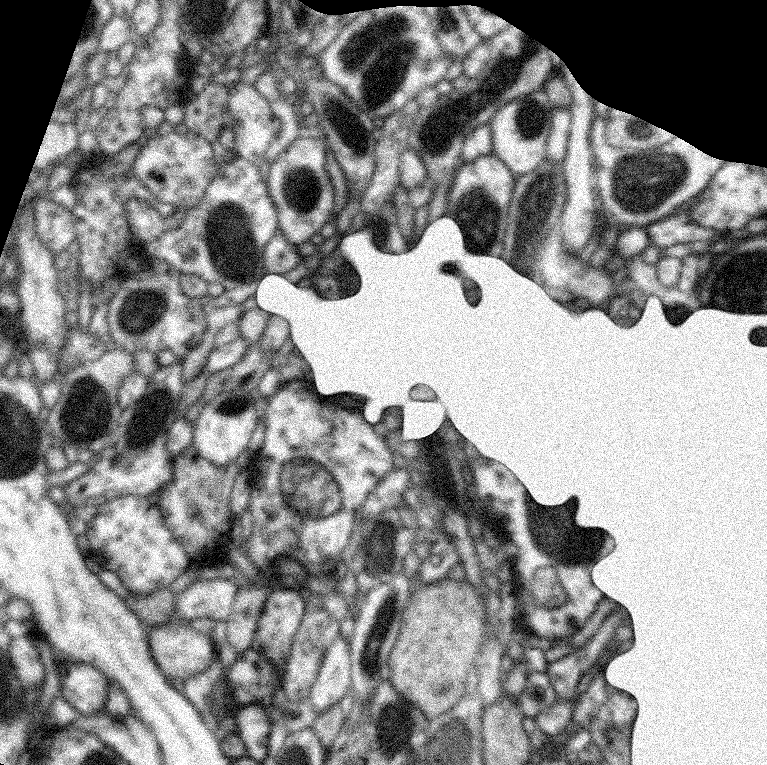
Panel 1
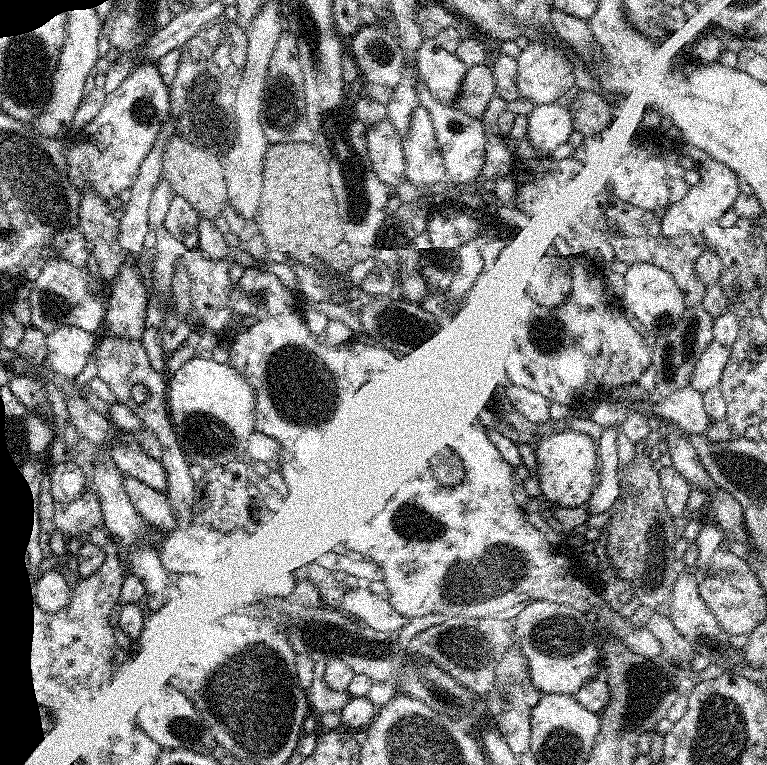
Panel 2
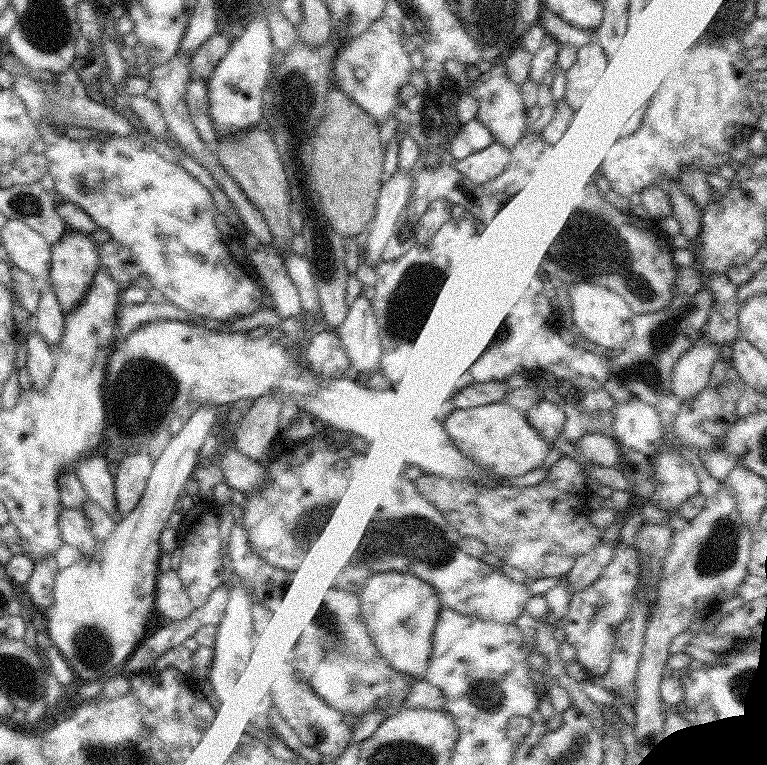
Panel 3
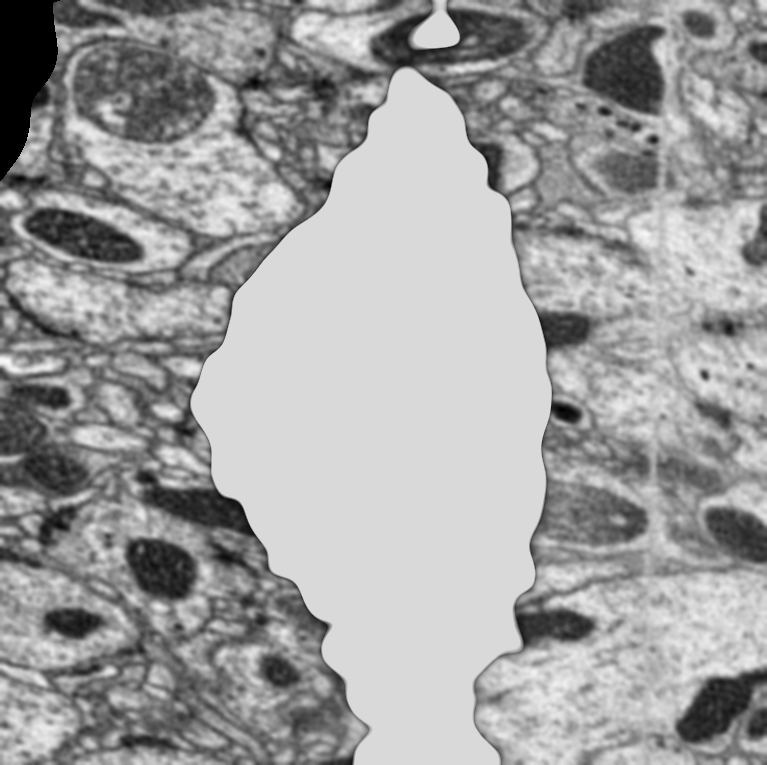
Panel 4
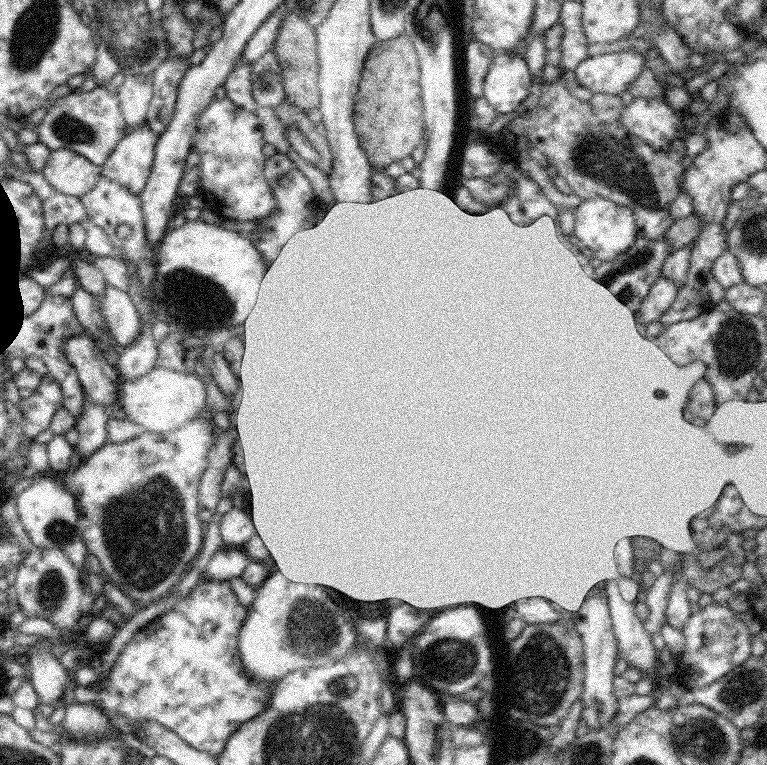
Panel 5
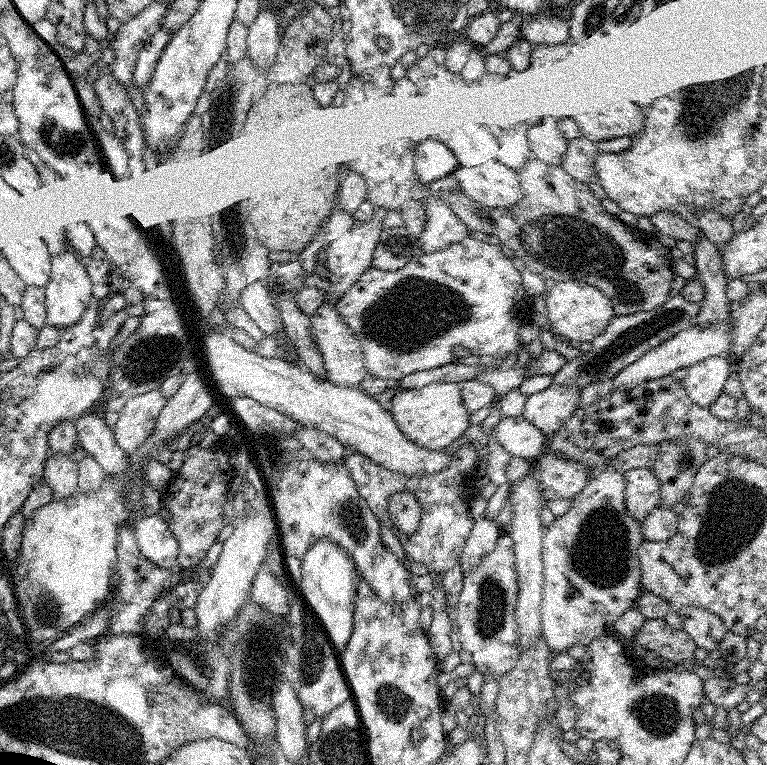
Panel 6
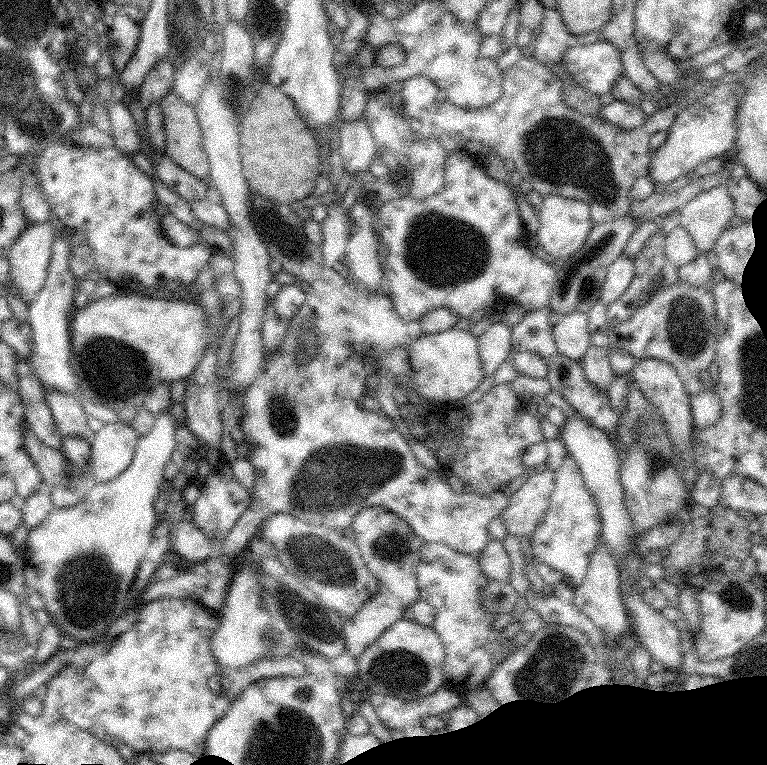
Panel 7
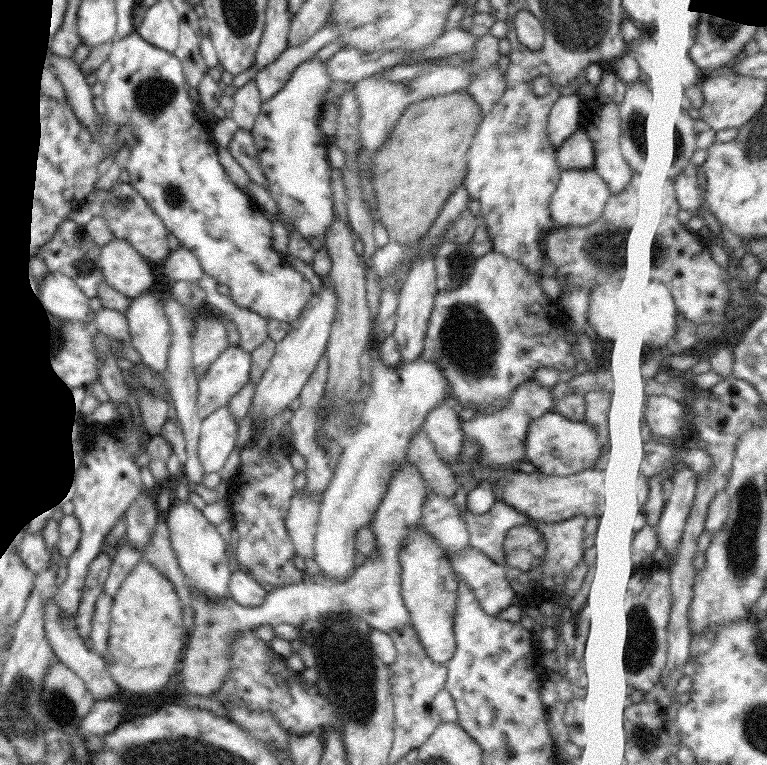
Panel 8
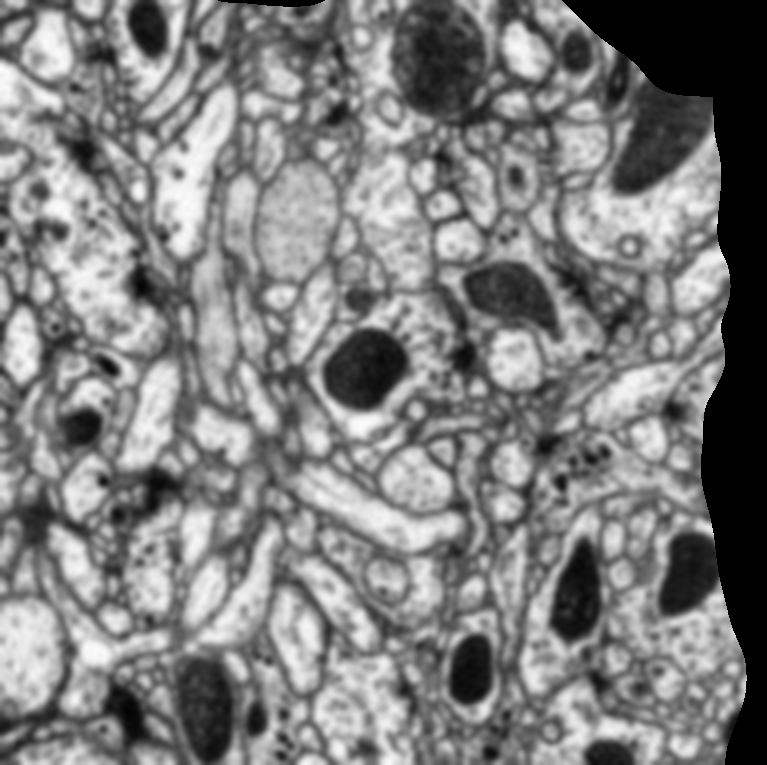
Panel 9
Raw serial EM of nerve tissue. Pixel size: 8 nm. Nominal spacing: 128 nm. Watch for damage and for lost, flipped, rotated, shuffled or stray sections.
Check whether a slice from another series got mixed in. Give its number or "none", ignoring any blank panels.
4

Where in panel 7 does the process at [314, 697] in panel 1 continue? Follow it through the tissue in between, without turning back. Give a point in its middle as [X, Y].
[357, 143]

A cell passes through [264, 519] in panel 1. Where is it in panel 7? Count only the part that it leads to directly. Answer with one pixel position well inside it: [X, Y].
[471, 251]

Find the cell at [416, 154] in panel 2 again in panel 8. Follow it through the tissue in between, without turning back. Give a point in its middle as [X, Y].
[576, 152]

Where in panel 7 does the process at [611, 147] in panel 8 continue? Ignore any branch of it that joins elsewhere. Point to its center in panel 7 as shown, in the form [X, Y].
[440, 47]

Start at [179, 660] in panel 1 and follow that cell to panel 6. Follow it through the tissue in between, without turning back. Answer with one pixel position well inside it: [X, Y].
[606, 113]

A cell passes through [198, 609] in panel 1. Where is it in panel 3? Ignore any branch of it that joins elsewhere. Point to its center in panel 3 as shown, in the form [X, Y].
[704, 100]

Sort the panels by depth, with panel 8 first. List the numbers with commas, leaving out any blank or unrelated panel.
8, 9, 6, 3, 7, 5, 2, 1

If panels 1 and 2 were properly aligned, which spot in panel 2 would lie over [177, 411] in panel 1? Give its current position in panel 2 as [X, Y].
[717, 302]

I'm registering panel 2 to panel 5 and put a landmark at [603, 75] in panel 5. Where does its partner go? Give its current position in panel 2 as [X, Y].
[558, 125]

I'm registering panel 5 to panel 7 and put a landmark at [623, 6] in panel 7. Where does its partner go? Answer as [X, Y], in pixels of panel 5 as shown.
[651, 10]

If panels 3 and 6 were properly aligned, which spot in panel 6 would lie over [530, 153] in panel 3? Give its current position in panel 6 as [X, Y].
[540, 176]

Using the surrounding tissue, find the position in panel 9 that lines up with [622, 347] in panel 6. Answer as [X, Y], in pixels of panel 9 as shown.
[562, 401]

